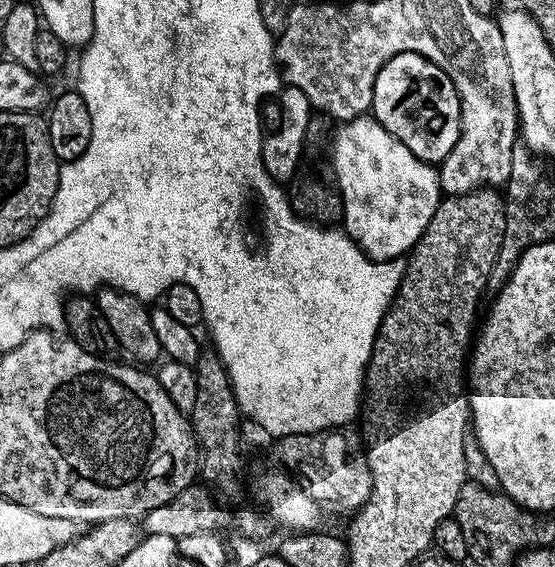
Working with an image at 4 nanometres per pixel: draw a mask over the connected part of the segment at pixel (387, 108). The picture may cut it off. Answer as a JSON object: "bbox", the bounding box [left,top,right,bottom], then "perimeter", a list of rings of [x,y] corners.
{"bbox":[370,52,459,165],"perimeter":[[[406,52],[392,56],[385,66],[381,66],[381,74],[377,74],[377,82],[373,86],[373,102],[370,115],[375,117],[397,142],[405,142],[417,158],[426,164],[438,165],[453,150],[459,137],[459,95],[453,82],[433,62],[416,52]]]}

